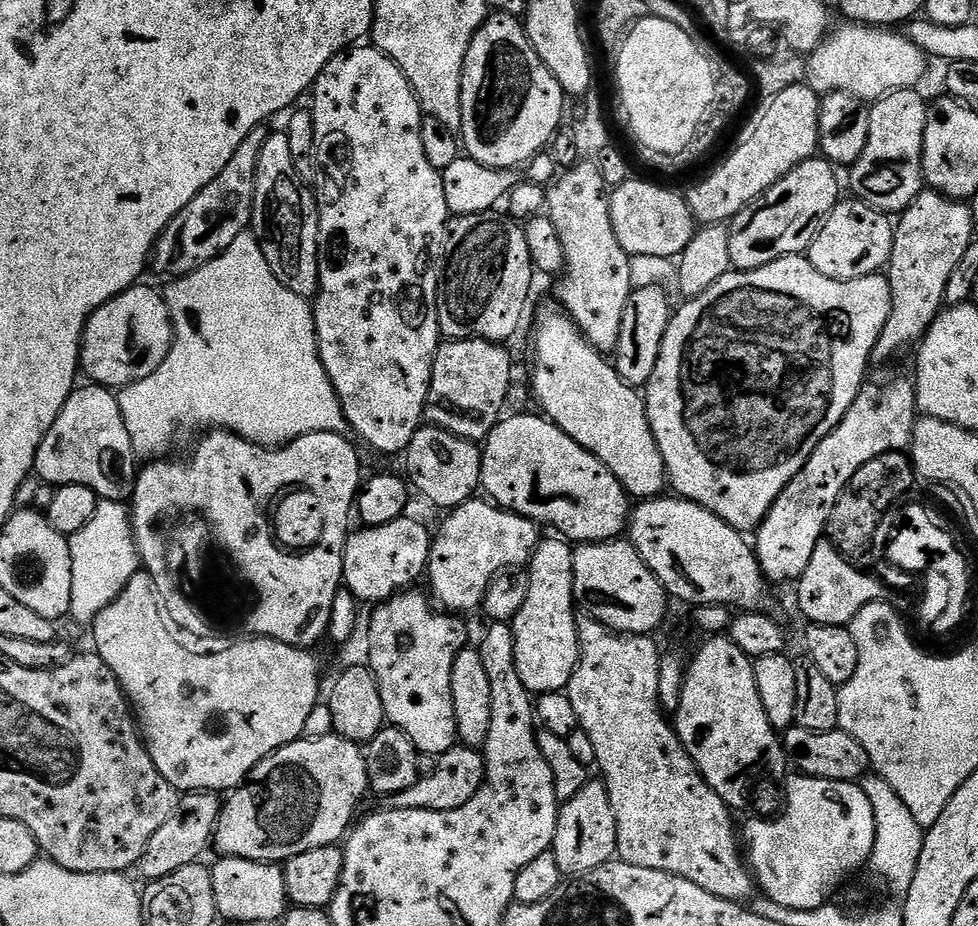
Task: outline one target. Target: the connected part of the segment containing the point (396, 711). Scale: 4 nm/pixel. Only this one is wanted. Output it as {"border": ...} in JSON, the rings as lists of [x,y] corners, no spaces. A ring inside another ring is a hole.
{"border":[[[402,591],[371,609],[366,664],[378,682],[387,723],[402,730],[417,752],[439,758],[458,744],[450,674],[454,658],[470,640],[459,615],[437,610],[425,593],[416,591]]]}

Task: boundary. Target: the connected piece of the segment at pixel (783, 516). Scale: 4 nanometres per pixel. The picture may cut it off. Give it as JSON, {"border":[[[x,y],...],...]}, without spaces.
{"border":[[[884,376],[881,380],[865,383],[860,389],[858,398],[850,406],[850,410],[842,418],[842,422],[810,454],[806,466],[778,494],[772,503],[772,508],[766,514],[760,527],[755,529],[754,551],[758,562],[763,566],[764,575],[769,581],[792,580],[799,581],[800,575],[810,566],[810,558],[814,558],[816,545],[825,539],[828,519],[842,494],[844,487],[858,474],[866,462],[878,458],[887,452],[907,453],[912,446],[912,431],[918,419],[916,406],[916,385],[904,376]]]}

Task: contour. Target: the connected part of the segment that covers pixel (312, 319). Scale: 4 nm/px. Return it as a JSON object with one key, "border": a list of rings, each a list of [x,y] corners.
{"border":[[[251,231],[238,234],[234,242],[218,258],[214,258],[208,264],[203,264],[197,272],[192,272],[189,276],[182,276],[171,281],[168,289],[163,289],[162,295],[165,300],[174,302],[174,339],[170,354],[150,374],[150,378],[142,378],[142,382],[134,382],[130,386],[119,389],[116,401],[122,410],[122,422],[126,422],[126,430],[130,434],[130,442],[137,457],[141,461],[151,462],[157,458],[164,458],[176,444],[176,435],[179,432],[196,432],[201,430],[223,430],[233,432],[236,436],[241,436],[243,440],[248,440],[251,444],[261,444],[263,448],[283,448],[285,444],[294,442],[306,434],[315,432],[339,432],[341,434],[349,431],[348,419],[344,417],[344,411],[340,408],[340,399],[322,366],[322,358],[318,350],[316,341],[316,317],[314,308],[305,297],[294,294],[294,290],[286,290],[282,282],[270,270],[270,262],[262,254],[260,244],[256,241],[255,235]]]}

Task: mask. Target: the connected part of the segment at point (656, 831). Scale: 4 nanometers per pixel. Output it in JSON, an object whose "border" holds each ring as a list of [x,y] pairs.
{"border":[[[583,614],[576,617],[576,629],[580,643],[580,661],[576,663],[576,669],[572,671],[572,677],[566,691],[570,702],[574,702],[574,714],[578,714],[579,731],[590,734],[590,742],[594,746],[594,754],[596,755],[595,767],[600,768],[601,773],[599,772],[599,775],[602,777],[604,785],[608,787],[610,806],[614,806],[614,822],[618,830],[616,850],[619,859],[624,860],[627,864],[642,866],[646,870],[662,870],[666,874],[681,876],[690,882],[694,882],[694,886],[702,886],[702,890],[706,890],[723,900],[751,901],[754,896],[754,877],[746,867],[746,860],[742,855],[742,840],[738,835],[738,824],[736,828],[735,822],[732,821],[733,813],[728,805],[722,802],[722,798],[718,798],[718,794],[714,794],[714,790],[704,781],[702,774],[696,769],[696,763],[682,746],[680,736],[670,723],[669,717],[660,708],[658,666],[660,665],[661,645],[656,645],[652,641],[651,635],[626,636],[622,632],[615,632],[606,626],[602,626],[602,622],[598,622],[593,616]]]}

